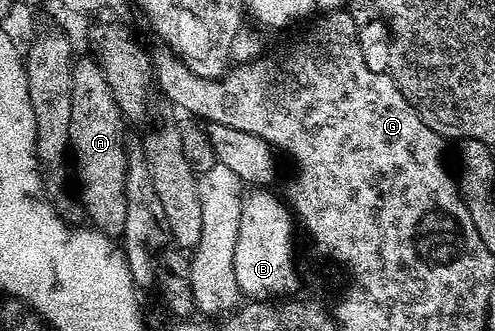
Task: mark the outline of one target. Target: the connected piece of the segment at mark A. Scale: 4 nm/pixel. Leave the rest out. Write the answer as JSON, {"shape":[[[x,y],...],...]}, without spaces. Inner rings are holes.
{"shape":[[[75,58],[72,69],[72,125],[70,126],[70,149],[72,167],[78,170],[76,191],[85,218],[97,230],[111,237],[121,236],[124,229],[124,209],[126,208],[126,156],[128,138],[126,139],[127,120],[122,118],[104,81],[97,58]]]}

